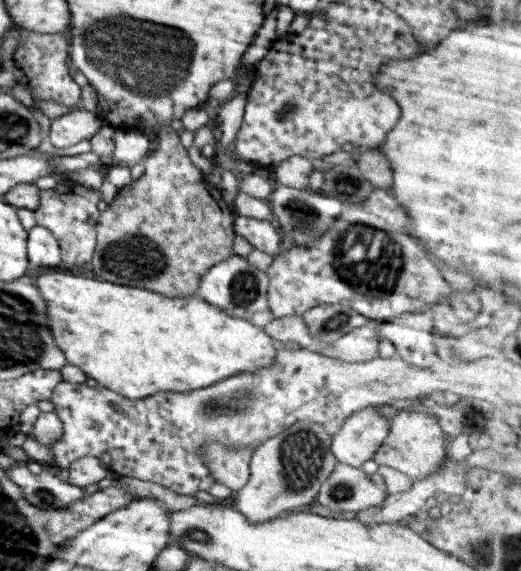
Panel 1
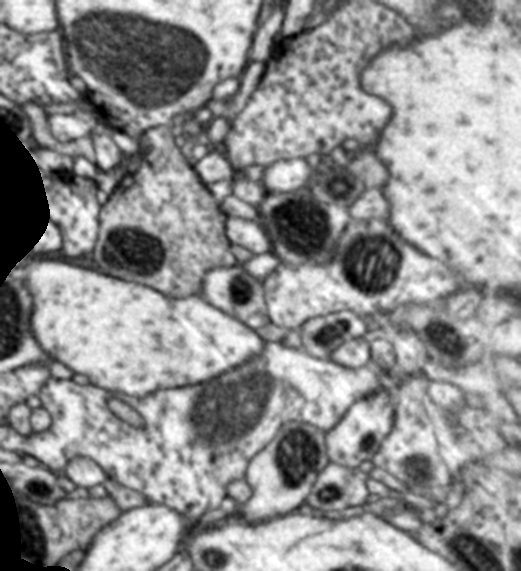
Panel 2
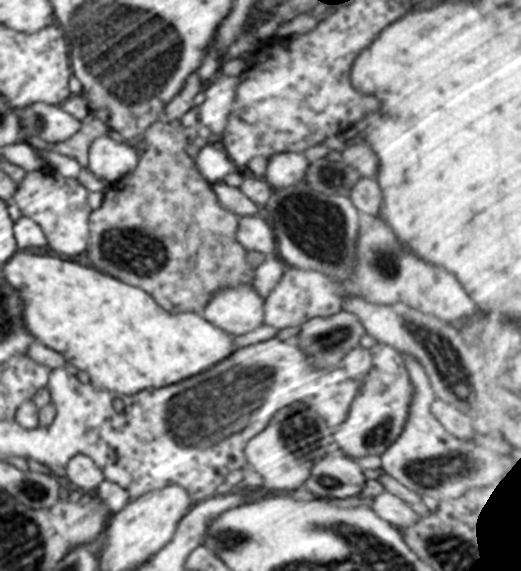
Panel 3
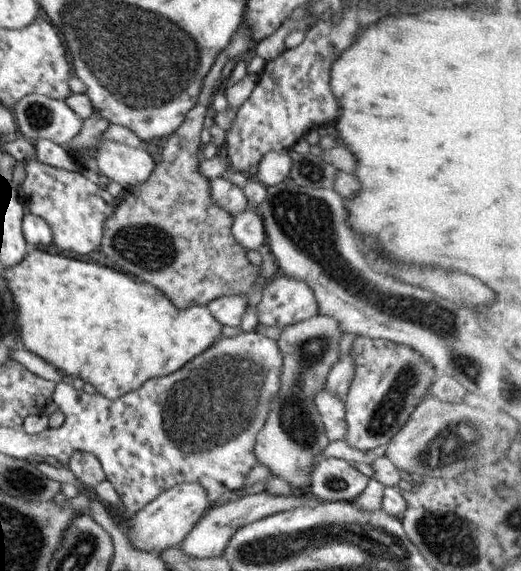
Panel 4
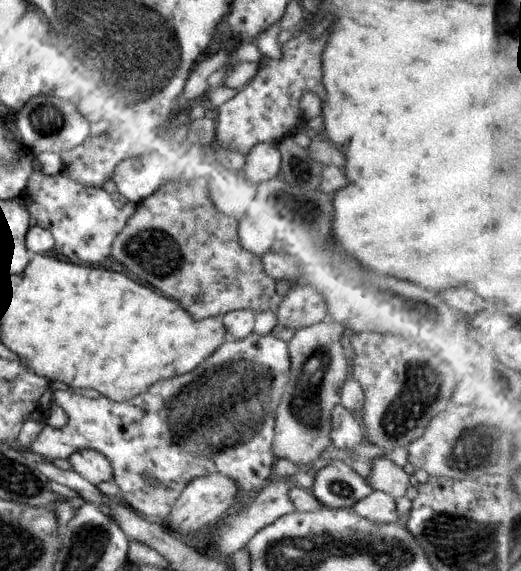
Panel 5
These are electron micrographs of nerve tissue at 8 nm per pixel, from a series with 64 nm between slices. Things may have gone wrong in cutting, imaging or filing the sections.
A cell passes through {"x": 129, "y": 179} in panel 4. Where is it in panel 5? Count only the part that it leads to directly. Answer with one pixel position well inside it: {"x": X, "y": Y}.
{"x": 137, "y": 178}

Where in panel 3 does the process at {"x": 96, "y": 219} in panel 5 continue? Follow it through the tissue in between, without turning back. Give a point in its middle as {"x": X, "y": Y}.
{"x": 57, "y": 204}

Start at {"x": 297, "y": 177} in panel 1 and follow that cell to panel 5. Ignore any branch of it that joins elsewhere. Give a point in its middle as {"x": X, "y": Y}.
{"x": 262, "y": 162}

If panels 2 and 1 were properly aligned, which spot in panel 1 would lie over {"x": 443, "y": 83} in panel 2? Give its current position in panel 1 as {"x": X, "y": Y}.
{"x": 443, "y": 80}

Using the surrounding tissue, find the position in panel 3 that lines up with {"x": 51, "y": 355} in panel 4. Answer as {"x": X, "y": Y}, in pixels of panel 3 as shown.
{"x": 40, "y": 341}

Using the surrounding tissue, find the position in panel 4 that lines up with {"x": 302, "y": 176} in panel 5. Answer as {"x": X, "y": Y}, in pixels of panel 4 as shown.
{"x": 308, "y": 179}

